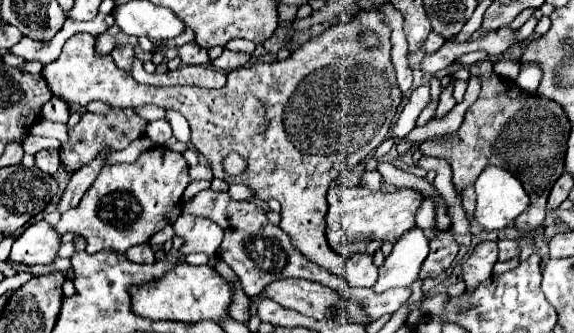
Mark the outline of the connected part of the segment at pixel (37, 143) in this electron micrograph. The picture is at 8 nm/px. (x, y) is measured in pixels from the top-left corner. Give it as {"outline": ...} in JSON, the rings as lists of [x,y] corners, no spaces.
{"outline":[[[31,136],[23,142],[23,150],[29,152],[29,154],[37,154],[37,150],[43,150],[43,148],[59,148],[61,142],[59,140],[53,140],[53,138],[43,138],[43,136]]]}

